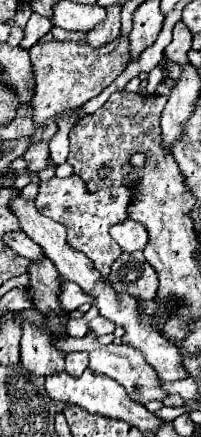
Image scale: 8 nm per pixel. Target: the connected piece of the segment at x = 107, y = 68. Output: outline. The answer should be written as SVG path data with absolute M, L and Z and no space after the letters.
M121 36L113 44L107 44L107 48L89 48L85 40L77 40L77 42L53 40L45 44L39 42L29 50L29 56L35 68L35 86L37 86L35 98L31 102L37 130L23 158L27 162L27 172L39 174L43 168L47 168L49 162L49 142L55 136L53 116L73 106L75 108L83 106L87 100L101 94L127 68L131 60L129 60L129 40Z

